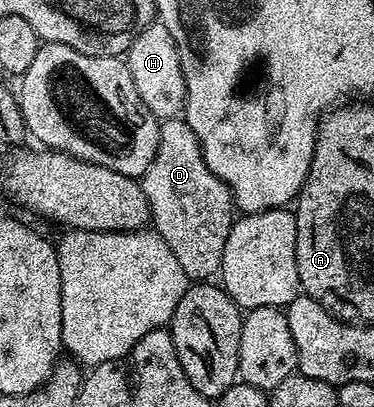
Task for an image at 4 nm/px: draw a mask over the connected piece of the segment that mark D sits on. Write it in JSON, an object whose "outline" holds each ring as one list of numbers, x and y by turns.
{"outline":[[183,118,161,123,156,157,144,171,142,183,152,208,151,227,174,250,189,281,211,281,220,271,222,250,234,219,234,201,232,191,206,166,198,138]]}

